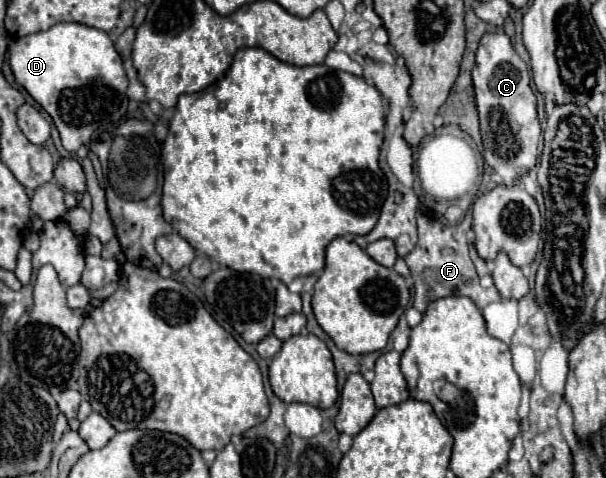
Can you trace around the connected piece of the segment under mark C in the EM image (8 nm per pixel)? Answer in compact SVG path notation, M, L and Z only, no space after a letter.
M504 31L482 35L472 69L472 81L480 113L484 159L506 185L514 185L536 165L542 131L536 115L536 97L530 89L530 71Z

